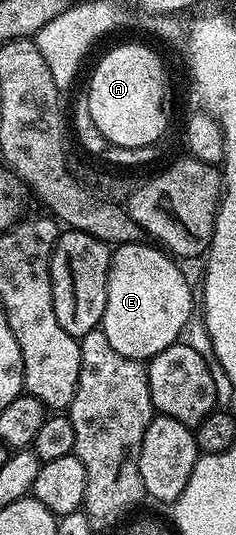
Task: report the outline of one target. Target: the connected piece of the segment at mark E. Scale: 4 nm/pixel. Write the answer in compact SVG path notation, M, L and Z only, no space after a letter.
M152 243L119 244L112 249L109 257L109 281L107 282L107 306L100 327L107 334L107 342L132 360L148 362L158 356L167 346L182 339L181 331L193 316L193 292L189 280L181 273L181 268L172 255L166 254Z

